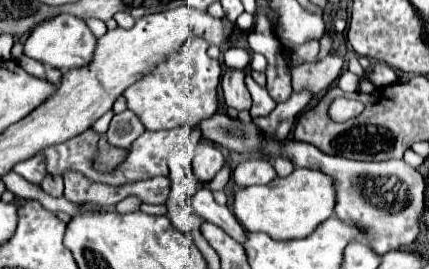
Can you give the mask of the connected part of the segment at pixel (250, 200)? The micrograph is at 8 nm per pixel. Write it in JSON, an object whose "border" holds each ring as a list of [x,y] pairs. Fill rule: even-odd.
{"border":[[[294,169],[284,179],[274,179],[262,187],[244,187],[234,195],[232,213],[246,231],[262,231],[272,239],[302,239],[322,221],[334,215],[336,191],[328,175],[314,169]]]}

